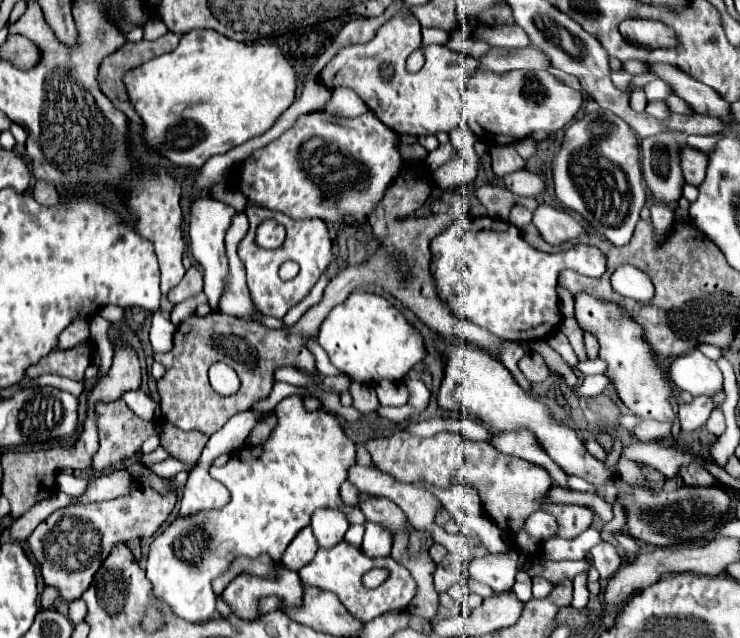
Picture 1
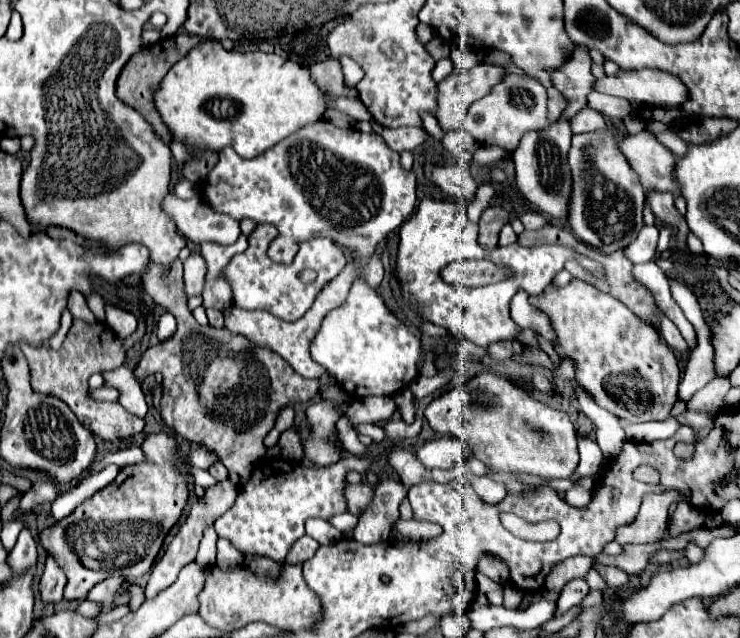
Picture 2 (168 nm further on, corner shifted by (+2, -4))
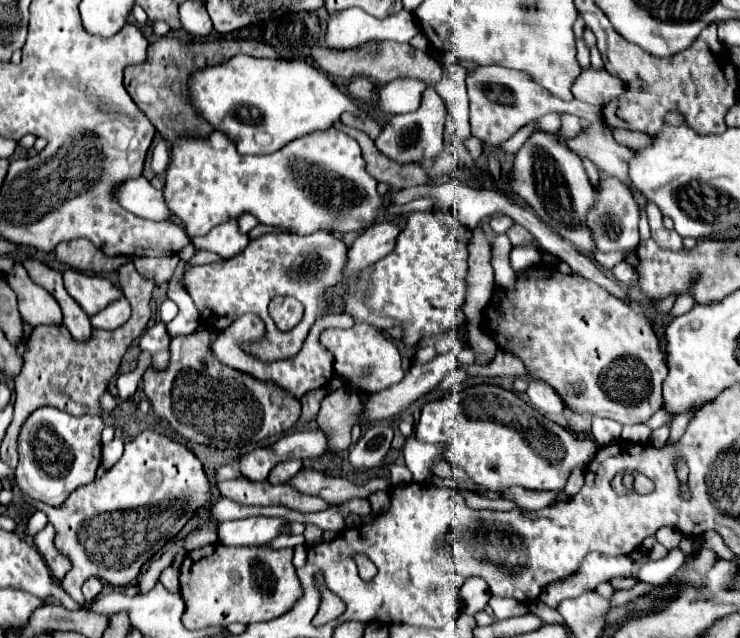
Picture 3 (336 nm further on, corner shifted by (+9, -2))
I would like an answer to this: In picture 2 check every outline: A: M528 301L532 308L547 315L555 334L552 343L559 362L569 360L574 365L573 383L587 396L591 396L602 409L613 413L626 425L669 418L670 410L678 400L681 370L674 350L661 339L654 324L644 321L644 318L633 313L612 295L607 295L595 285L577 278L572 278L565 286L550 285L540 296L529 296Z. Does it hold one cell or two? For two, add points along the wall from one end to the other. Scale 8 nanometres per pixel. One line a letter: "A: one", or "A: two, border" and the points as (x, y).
A: one

